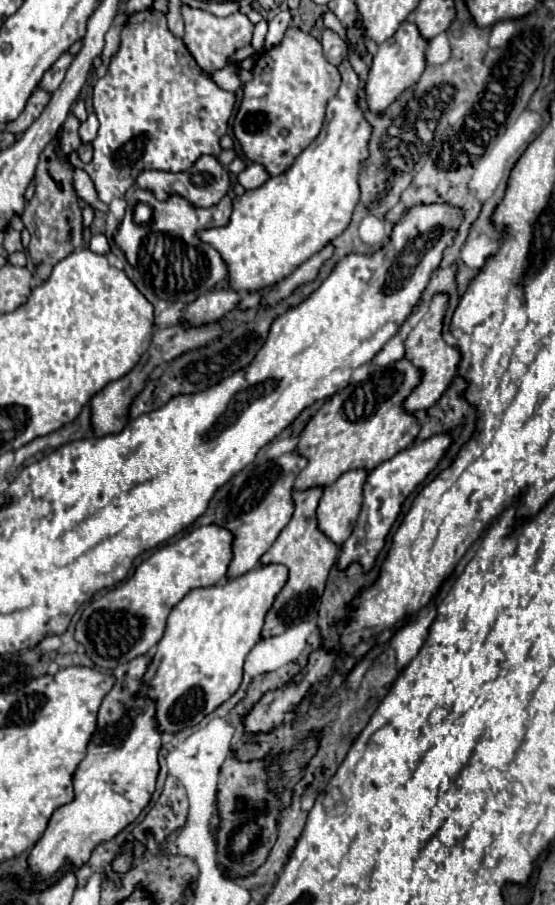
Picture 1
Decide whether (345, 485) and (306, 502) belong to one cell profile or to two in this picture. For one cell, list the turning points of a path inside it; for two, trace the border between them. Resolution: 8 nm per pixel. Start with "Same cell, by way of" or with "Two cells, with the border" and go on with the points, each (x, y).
Two cells, with the border (323, 489), (318, 507), (316, 508), (318, 528), (326, 535), (326, 538), (329, 538), (340, 548)

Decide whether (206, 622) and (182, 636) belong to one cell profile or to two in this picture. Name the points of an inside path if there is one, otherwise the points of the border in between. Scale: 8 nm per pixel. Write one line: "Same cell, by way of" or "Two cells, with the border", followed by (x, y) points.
Same cell, by way of (196, 644)

